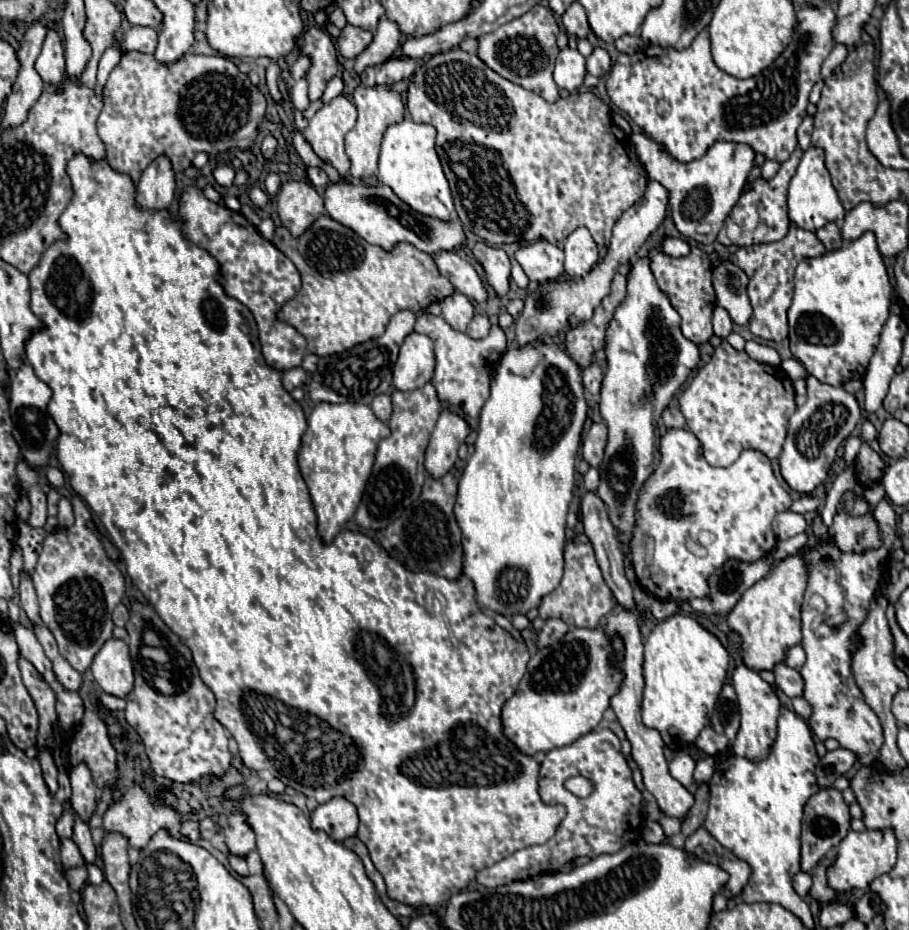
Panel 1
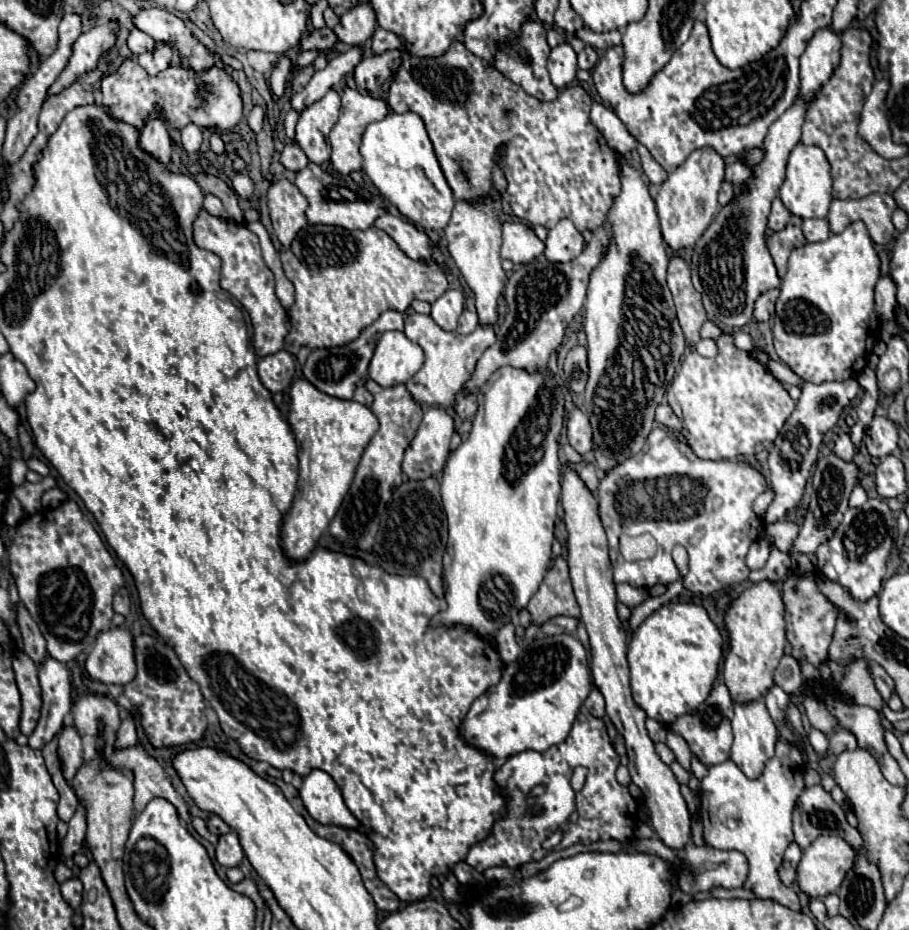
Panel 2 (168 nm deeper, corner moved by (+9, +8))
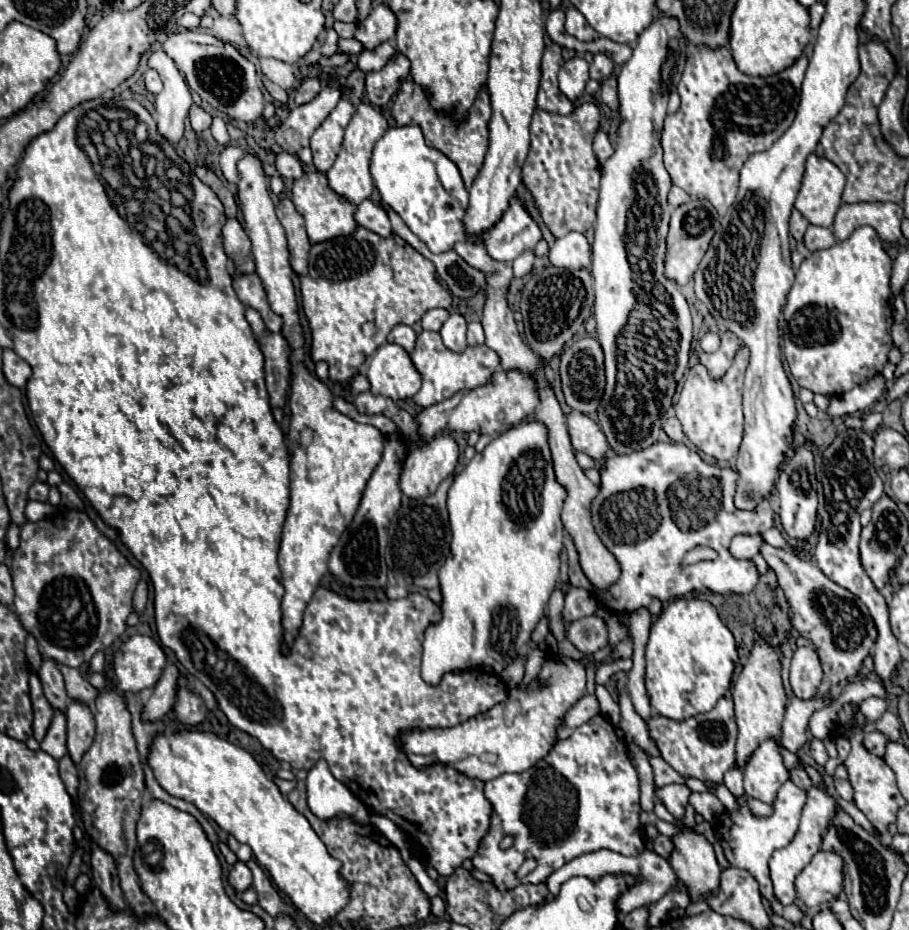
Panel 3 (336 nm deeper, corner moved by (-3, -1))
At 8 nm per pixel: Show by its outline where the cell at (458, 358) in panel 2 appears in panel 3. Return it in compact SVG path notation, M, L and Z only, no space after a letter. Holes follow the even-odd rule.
M421 331L413 351L413 365L421 373L423 381L421 389L413 395L413 401L419 407L429 407L435 401L443 401L461 389L475 389L485 385L491 379L491 375L499 369L499 355L487 345L467 347L463 353L453 353L443 345L439 333Z

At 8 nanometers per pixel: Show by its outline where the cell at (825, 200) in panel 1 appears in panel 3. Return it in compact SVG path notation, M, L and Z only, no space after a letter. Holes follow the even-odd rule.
M811 153L795 207L811 225L831 227L841 205L843 187L845 175L839 171L839 167L825 157Z

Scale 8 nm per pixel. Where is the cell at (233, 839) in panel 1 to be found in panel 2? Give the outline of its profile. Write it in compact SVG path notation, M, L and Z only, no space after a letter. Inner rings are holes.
M227 832L223 836L219 836L217 848L215 848L215 856L217 862L221 866L239 866L243 860L243 848L239 844L239 836L237 832Z

